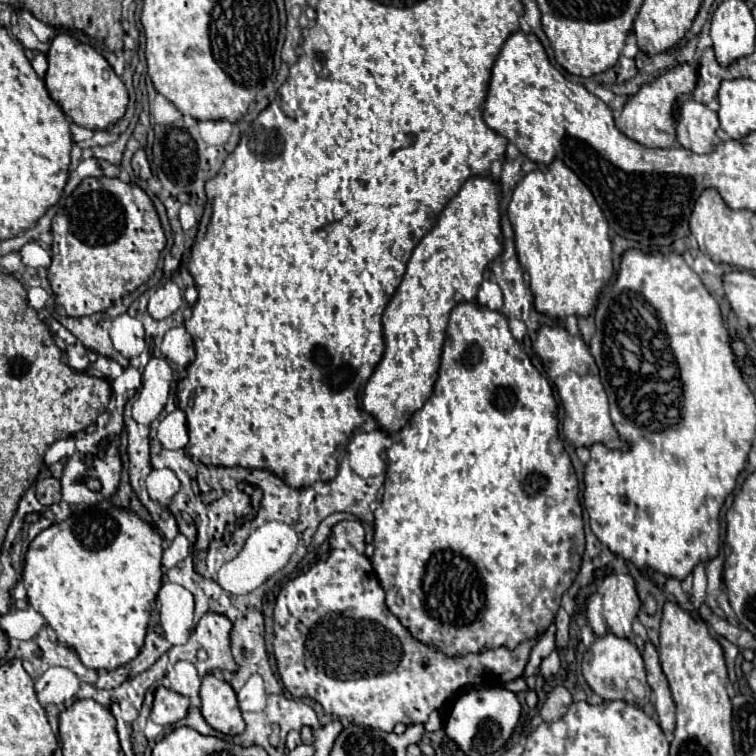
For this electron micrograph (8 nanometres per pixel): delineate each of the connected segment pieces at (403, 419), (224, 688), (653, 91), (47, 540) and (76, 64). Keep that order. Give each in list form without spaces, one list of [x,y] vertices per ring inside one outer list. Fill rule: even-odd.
[[[483,176],[469,178],[459,190],[459,194],[441,212],[435,228],[415,246],[413,256],[407,262],[403,282],[399,284],[397,292],[393,294],[391,302],[383,312],[385,352],[363,390],[363,410],[369,412],[375,418],[377,426],[383,428],[383,432],[387,434],[399,432],[399,428],[403,428],[403,424],[407,424],[407,420],[413,416],[413,412],[417,412],[431,396],[433,384],[437,380],[449,314],[459,302],[475,300],[487,266],[491,264],[491,260],[495,260],[495,256],[499,256],[499,252],[503,252],[503,236],[499,224],[499,196],[501,188],[491,178]]]
[[[213,674],[203,676],[201,684],[201,714],[215,730],[235,736],[245,728],[241,710],[237,706],[237,694],[229,682],[215,678]]]
[[[677,64],[665,74],[657,76],[653,82],[643,84],[635,96],[627,100],[619,118],[615,120],[617,128],[629,136],[631,140],[649,146],[649,148],[671,148],[675,144],[675,128],[677,128],[677,104],[683,96],[689,96],[695,90],[699,80],[699,72],[695,64]]]
[[[107,504],[89,506],[37,534],[25,558],[23,586],[29,604],[45,616],[61,642],[77,650],[87,668],[115,670],[129,664],[143,648],[151,618],[151,602],[163,580],[161,556],[163,538],[133,510]]]
[[[57,34],[51,40],[47,52],[47,74],[45,86],[51,98],[63,108],[63,112],[79,126],[91,130],[105,130],[109,124],[115,124],[127,108],[127,88],[121,78],[113,72],[109,62],[93,50],[89,44],[81,44],[69,34]]]

